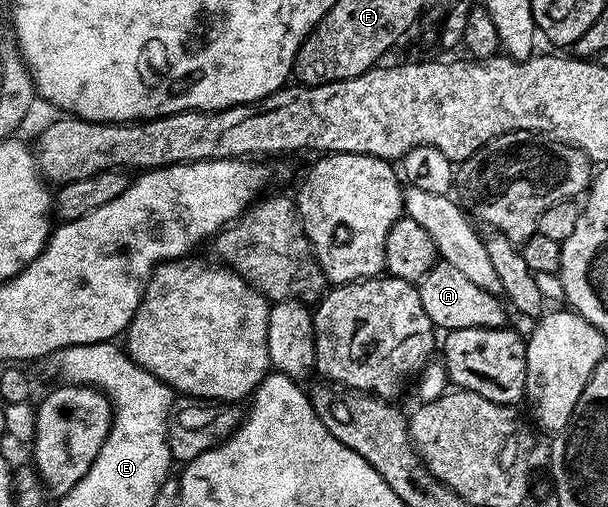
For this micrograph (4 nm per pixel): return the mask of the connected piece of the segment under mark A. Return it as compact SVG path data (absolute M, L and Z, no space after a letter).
M442 262L427 271L426 276L417 284L421 306L425 306L425 314L429 314L432 324L439 330L453 328L502 328L508 323L508 309L498 300L495 292L487 292L481 286L469 282L457 266L449 266Z

